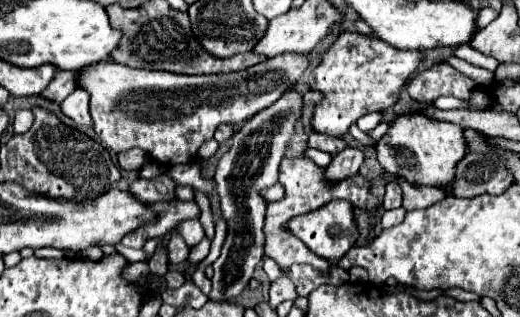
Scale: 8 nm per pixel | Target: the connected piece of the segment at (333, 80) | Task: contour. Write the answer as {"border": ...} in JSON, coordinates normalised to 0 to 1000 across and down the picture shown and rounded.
{"border":[[[687,101],[656,107],[644,145],[633,151],[617,202],[594,240],[598,284],[621,297],[621,315],[606,328],[598,404],[610,423],[660,429],[694,366],[725,347],[744,347],[763,322],[767,284],[787,259],[806,196],[810,164],[748,151],[748,170],[733,170],[729,120],[710,120]]]}

